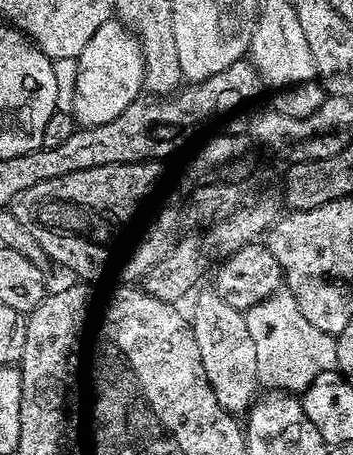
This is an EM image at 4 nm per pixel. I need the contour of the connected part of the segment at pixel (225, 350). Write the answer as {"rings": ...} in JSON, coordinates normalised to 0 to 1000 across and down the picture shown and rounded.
{"rings":[[[586,635],[550,675],[544,716],[555,758],[567,758],[578,820],[589,820],[589,846],[601,846],[601,864],[612,864],[612,881],[623,881],[623,890],[649,912],[694,914],[737,866],[725,756],[703,734],[703,705],[694,690],[646,670],[646,662],[618,651],[615,640]]]}

